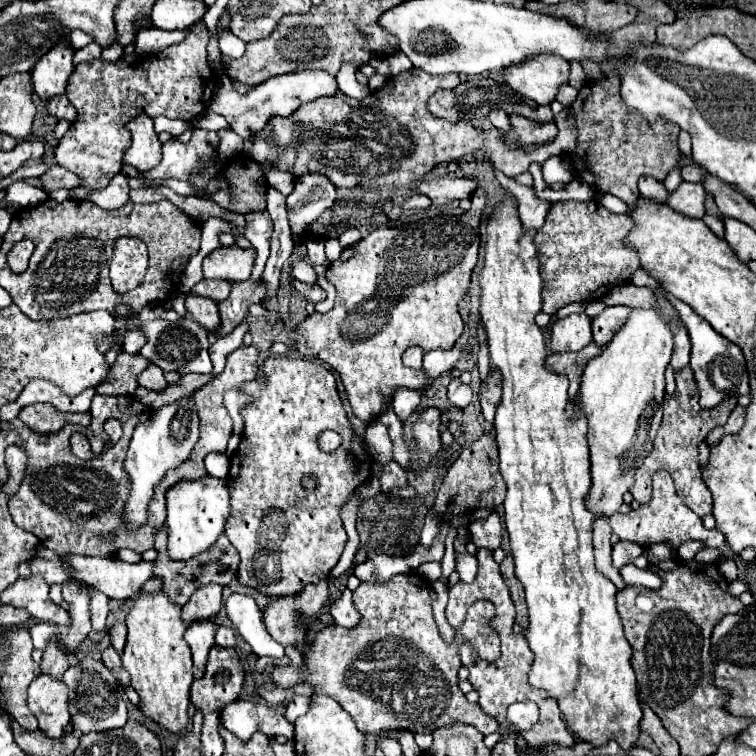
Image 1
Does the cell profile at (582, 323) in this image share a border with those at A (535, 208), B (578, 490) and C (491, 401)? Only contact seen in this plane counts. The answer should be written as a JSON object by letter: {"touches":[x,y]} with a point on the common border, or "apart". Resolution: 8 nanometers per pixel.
{"A":"apart","B":{"touches":[547,343]},"C":"apart"}

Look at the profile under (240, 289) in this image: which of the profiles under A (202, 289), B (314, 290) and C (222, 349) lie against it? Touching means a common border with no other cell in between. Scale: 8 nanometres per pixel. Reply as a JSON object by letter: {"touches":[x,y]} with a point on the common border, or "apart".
{"A":{"touches":[227,296]},"B":"apart","C":{"touches":[233,329]}}

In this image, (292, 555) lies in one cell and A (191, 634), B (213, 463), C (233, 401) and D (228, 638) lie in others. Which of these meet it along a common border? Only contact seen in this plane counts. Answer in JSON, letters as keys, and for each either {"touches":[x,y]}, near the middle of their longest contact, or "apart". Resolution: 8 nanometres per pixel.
{"A":"apart","B":{"touches":[229,468]},"C":{"touches":[241,406]},"D":"apart"}

